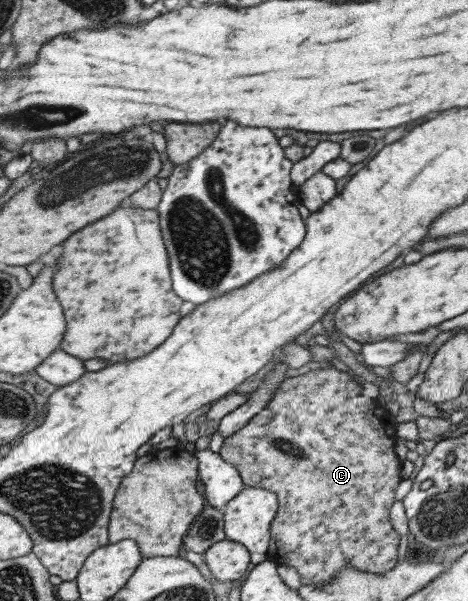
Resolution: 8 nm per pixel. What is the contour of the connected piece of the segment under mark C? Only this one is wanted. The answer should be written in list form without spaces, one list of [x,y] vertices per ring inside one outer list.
[[[329,364],[313,365],[306,372],[285,378],[278,388],[271,394],[269,401],[263,409],[253,414],[235,433],[223,438],[223,442],[218,451],[219,457],[231,464],[239,474],[245,486],[254,486],[276,495],[278,505],[274,518],[269,526],[270,545],[266,553],[266,561],[275,566],[291,566],[299,574],[299,581],[303,585],[323,585],[331,582],[335,574],[343,568],[355,568],[369,574],[383,574],[388,570],[393,570],[397,563],[397,547],[401,535],[393,531],[389,522],[388,510],[395,501],[393,493],[397,484],[401,481],[399,470],[401,462],[393,452],[395,443],[395,422],[394,416],[377,404],[376,400],[361,396],[361,386],[353,380],[348,372],[337,371]]]

